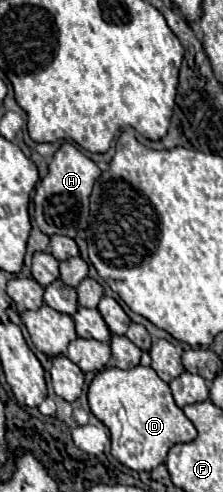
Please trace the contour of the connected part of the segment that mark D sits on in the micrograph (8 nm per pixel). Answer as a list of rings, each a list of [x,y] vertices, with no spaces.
[[[105,368],[89,384],[87,398],[91,412],[111,432],[111,454],[135,472],[151,472],[165,462],[171,446],[193,442],[197,438],[197,430],[191,420],[175,406],[169,384],[165,384],[153,368]]]

